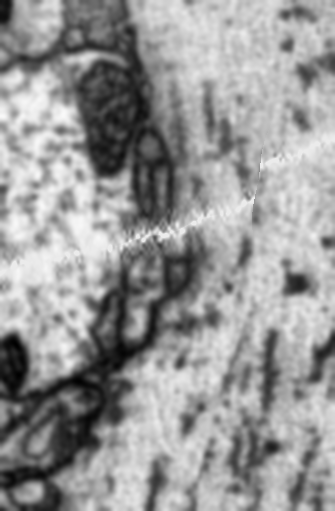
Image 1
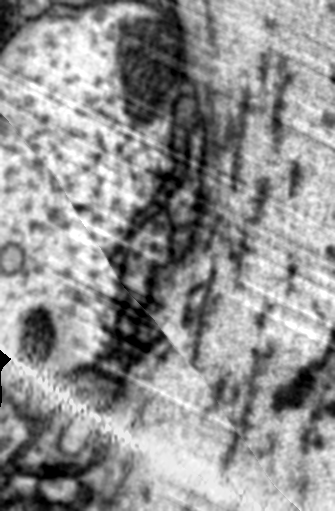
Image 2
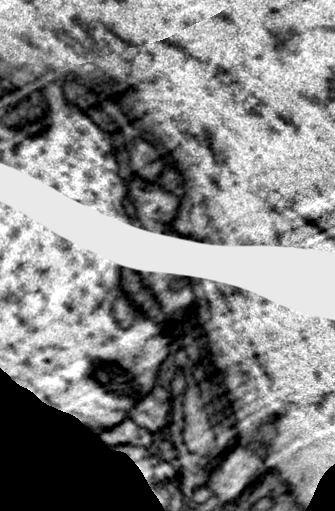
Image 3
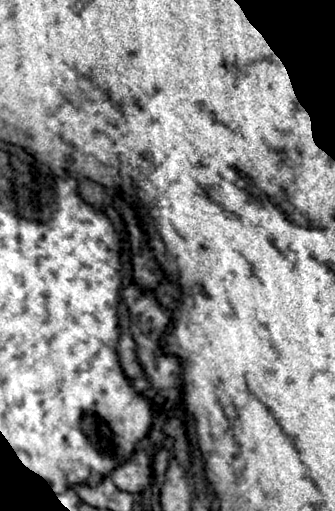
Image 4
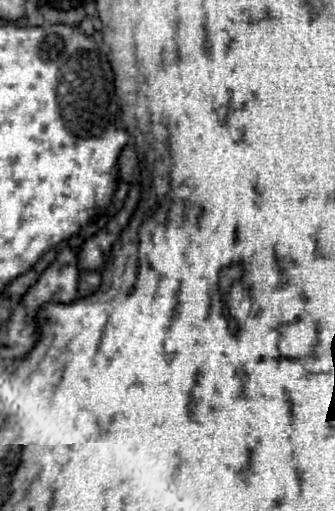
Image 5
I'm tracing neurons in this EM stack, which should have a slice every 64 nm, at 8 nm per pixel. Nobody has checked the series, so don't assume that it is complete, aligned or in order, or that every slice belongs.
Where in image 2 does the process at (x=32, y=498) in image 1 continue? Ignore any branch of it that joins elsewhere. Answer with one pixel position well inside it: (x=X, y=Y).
(x=65, y=489)

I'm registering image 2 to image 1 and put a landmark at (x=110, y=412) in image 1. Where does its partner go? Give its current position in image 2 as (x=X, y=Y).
(x=131, y=405)

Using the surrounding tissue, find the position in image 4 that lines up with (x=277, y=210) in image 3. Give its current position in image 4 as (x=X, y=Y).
(x=269, y=336)

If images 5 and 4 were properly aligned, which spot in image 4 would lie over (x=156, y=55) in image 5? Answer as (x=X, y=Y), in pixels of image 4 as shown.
(x=32, y=101)

